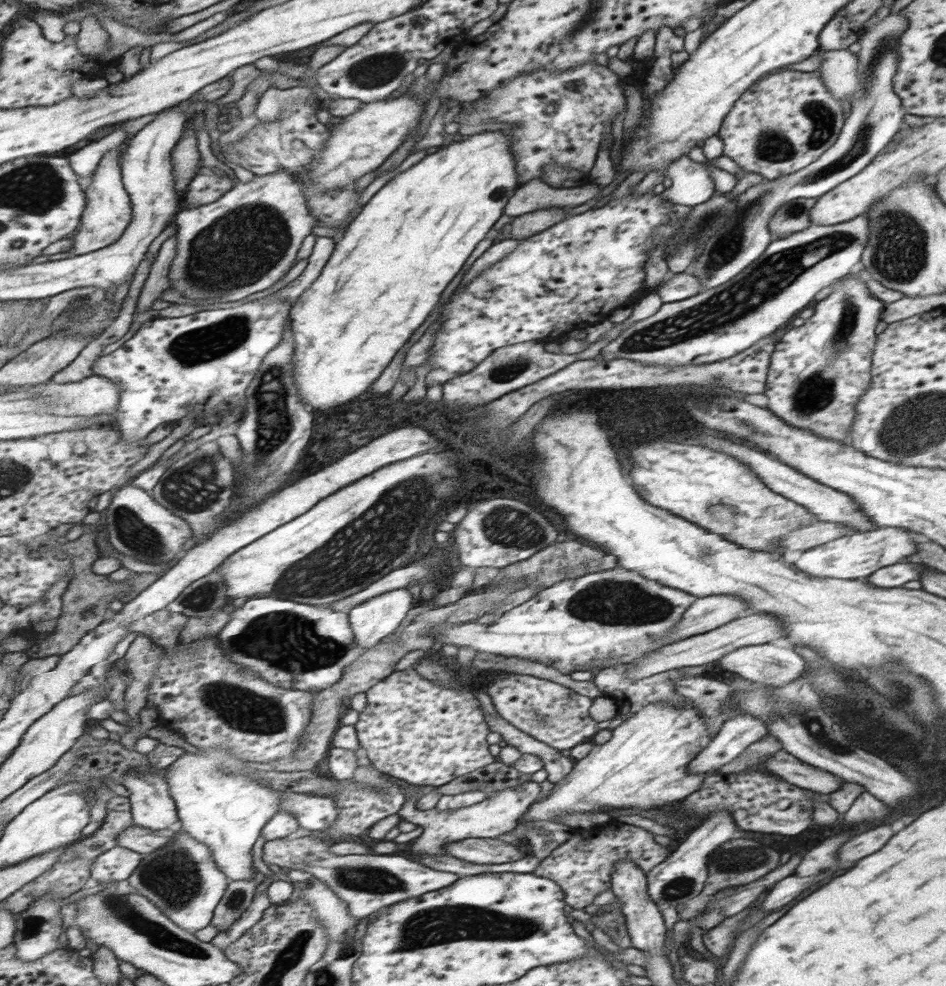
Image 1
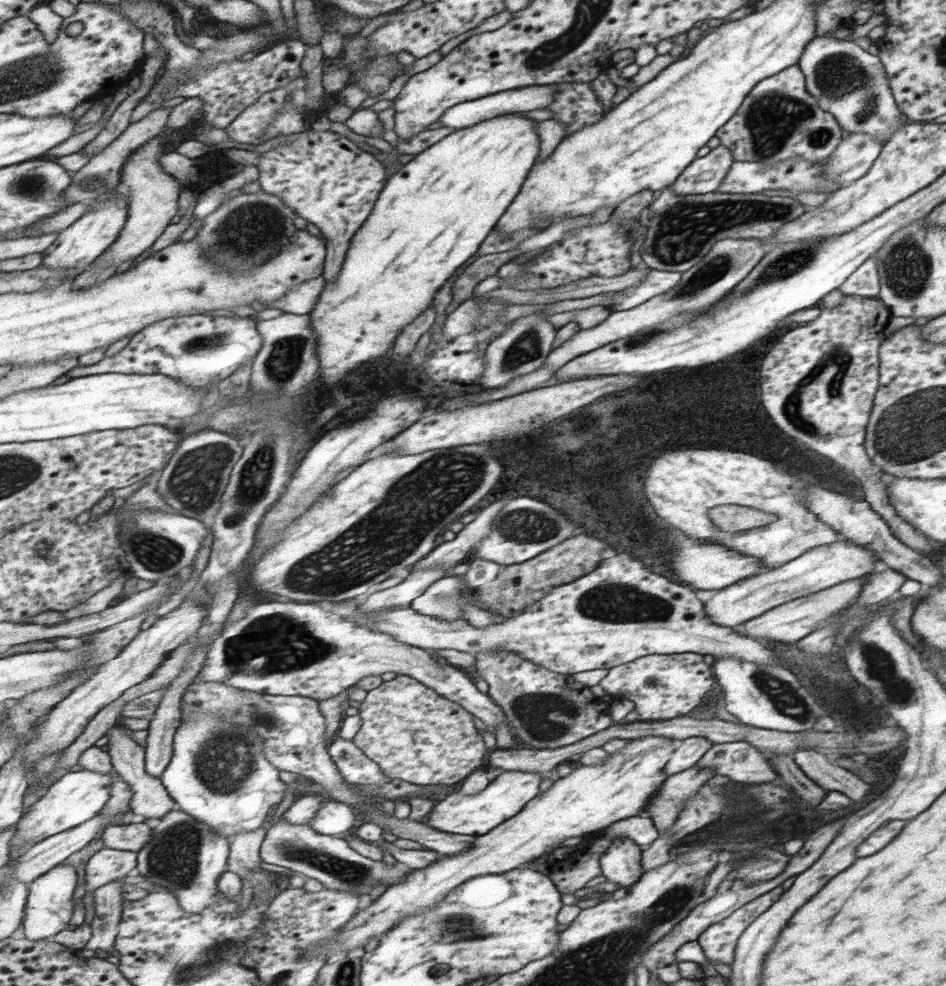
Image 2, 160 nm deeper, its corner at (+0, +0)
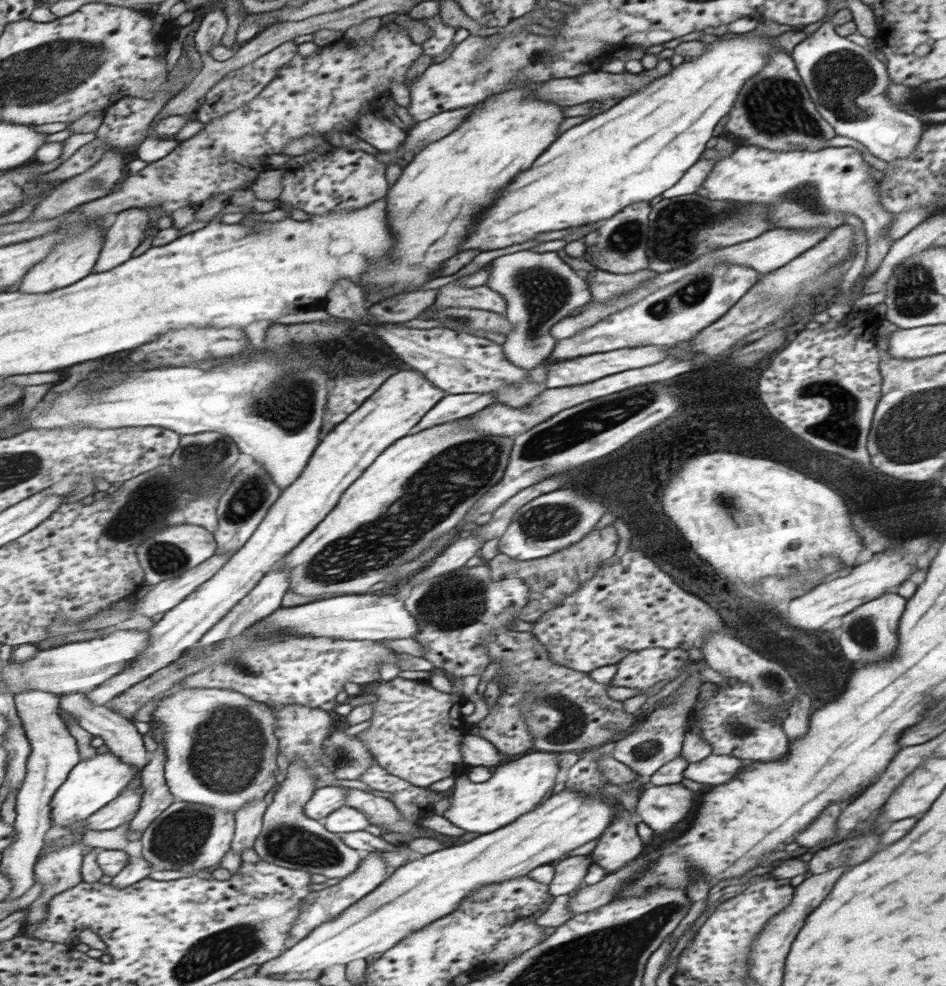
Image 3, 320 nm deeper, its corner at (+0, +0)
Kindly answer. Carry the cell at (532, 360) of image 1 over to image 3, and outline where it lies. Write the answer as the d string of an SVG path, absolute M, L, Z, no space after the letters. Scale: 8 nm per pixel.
M525 249L497 256L488 262L486 285L489 290L496 292L505 299L505 318L511 323L511 330L504 336L505 342L499 345L501 352L503 352L507 362L527 371L534 369L550 357L557 345L549 330L561 321L567 313L587 304L591 298L589 286L583 281L583 274L572 270L569 265L561 261L555 251L538 253L531 249Z

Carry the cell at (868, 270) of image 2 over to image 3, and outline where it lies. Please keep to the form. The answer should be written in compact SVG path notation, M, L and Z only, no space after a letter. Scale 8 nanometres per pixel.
M737 145L733 152L721 157L711 167L703 182L694 192L711 200L729 200L741 204L767 204L766 220L772 228L794 228L797 230L816 230L816 228L834 228L844 223L846 214L853 214L861 219L867 242L866 264L860 272L861 278L867 278L878 267L881 259L890 250L892 240L887 236L888 226L894 219L892 212L887 212L878 199L878 181L872 175L872 166L863 161L861 153L851 146L843 148L823 148L815 152L793 150L793 152L770 151L758 146Z

